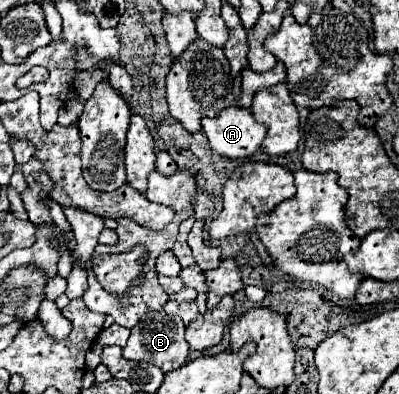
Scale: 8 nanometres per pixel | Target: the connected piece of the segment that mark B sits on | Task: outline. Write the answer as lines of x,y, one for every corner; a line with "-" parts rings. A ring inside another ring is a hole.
147,313
149,317
139,321
139,325
135,325
131,329
131,337
127,341
127,345
123,347
123,357
131,359
131,361
147,361
157,365
163,373
169,373
173,369
179,369
183,365
183,361
189,355
189,345
185,341
185,325
179,317
167,315
163,313

